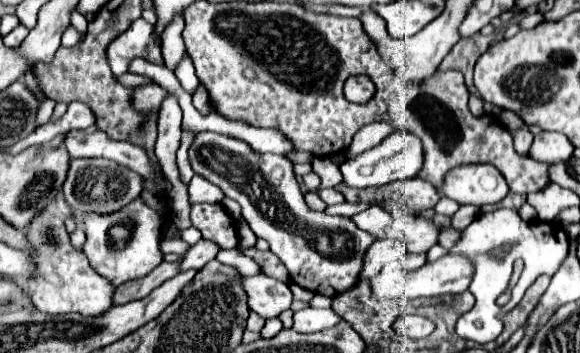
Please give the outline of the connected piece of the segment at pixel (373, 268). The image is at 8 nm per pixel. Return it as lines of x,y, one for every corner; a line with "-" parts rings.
386,239
386,241
374,241
368,251
364,253
362,257
362,269
360,269
360,275
358,275
358,281
364,281
364,279
370,279
374,277
376,273
380,273
380,269
384,265
388,265
390,261
394,259
400,259
400,257
406,257
406,249
404,245
400,245
400,241
394,241
394,239

